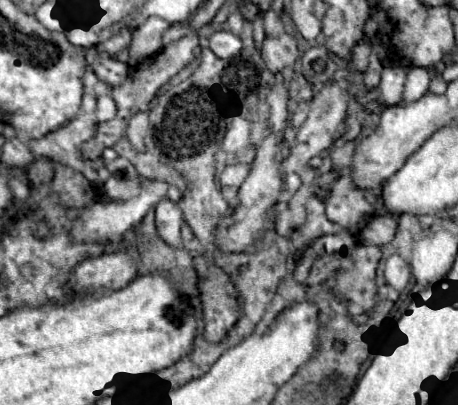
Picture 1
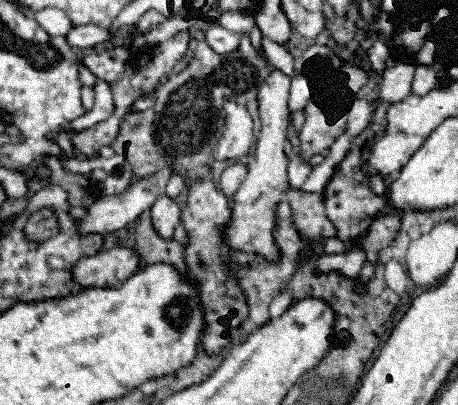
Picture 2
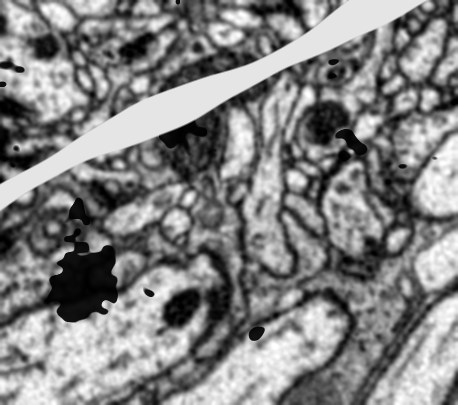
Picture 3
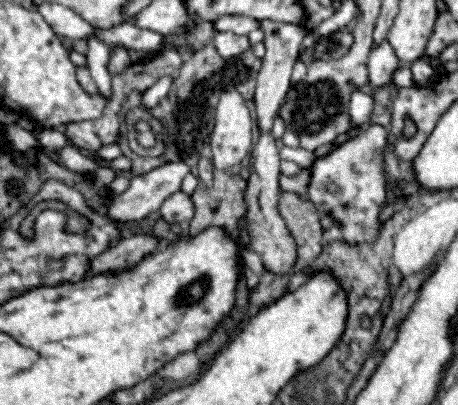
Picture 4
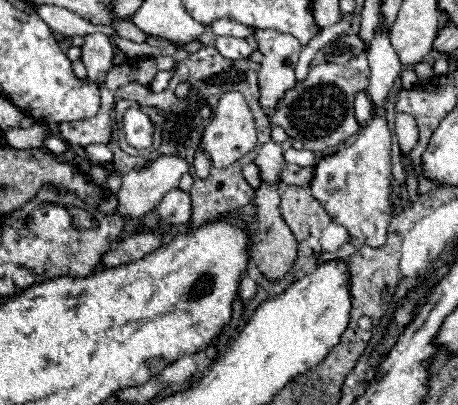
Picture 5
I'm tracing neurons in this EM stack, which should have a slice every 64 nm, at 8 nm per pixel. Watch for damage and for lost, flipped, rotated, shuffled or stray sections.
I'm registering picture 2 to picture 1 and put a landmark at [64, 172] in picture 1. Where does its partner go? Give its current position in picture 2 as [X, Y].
[62, 171]

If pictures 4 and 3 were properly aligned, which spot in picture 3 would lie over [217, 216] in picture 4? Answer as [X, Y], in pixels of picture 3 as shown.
[217, 226]

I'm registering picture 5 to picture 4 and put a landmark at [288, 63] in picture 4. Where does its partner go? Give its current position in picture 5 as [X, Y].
[289, 70]

